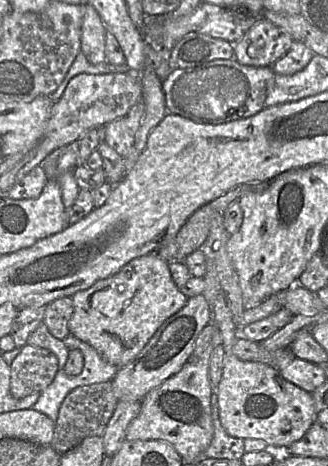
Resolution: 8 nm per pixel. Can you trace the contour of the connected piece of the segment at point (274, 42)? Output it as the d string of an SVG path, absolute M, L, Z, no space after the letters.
M261 16L239 41L232 43L234 59L246 66L272 66L294 42L286 32Z

